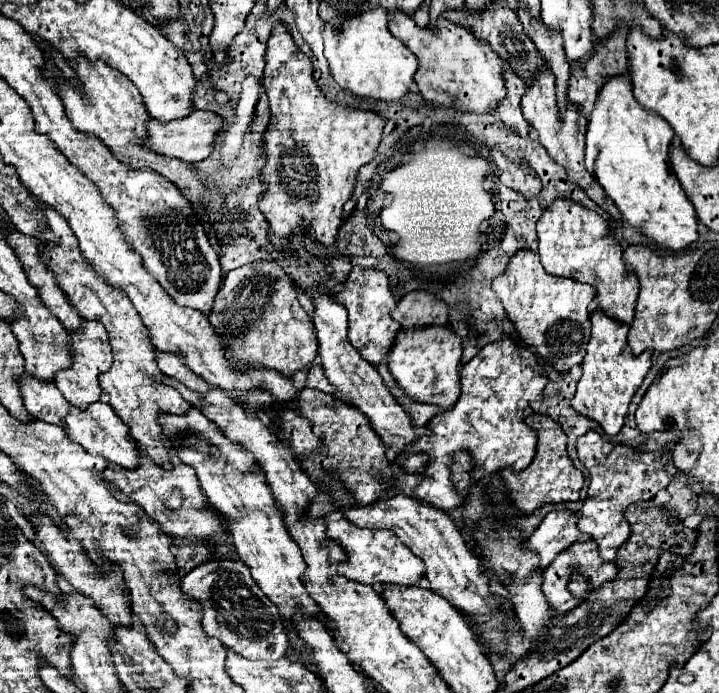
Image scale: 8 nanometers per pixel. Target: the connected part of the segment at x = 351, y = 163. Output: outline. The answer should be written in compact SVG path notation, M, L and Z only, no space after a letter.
M274 24L274 32L268 40L264 60L266 60L266 68L264 68L262 84L270 100L272 118L270 118L268 132L264 134L268 158L262 176L264 182L268 184L268 190L260 198L258 206L260 212L266 216L266 220L270 222L270 242L274 244L274 248L290 252L288 236L292 234L292 230L294 228L310 230L308 226L312 224L314 238L324 246L332 246L338 228L342 224L342 206L352 196L358 170L374 158L386 126L386 118L370 110L340 106L328 100L318 88L318 84L314 82L310 58L294 44L286 24Z

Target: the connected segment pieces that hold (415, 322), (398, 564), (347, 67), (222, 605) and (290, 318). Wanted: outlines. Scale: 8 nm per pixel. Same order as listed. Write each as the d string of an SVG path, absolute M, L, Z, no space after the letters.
M416 290L406 294L396 310L392 312L392 318L400 322L402 330L420 328L420 326L446 326L448 324L448 308L446 302L424 292Z
M346 518L328 522L328 536L336 540L344 550L346 550L346 562L338 566L338 572L344 574L350 580L358 580L362 584L400 584L400 586L414 586L418 580L424 578L426 566L406 544L394 536L390 530L368 530L368 528L358 528L350 524Z
M370 8L370 12L362 12L362 16L356 16L354 20L346 20L346 28L330 28L330 24L324 24L324 56L330 64L330 72L334 80L348 92L362 96L362 98L374 98L374 100L400 100L410 86L414 84L414 72L418 68L416 56L388 32L388 12L384 8Z
M206 560L200 566L196 566L192 572L188 572L182 578L182 592L196 598L204 608L202 626L208 636L218 638L226 648L234 650L236 654L250 658L250 660L280 660L288 650L286 630L282 628L282 620L278 620L278 608L270 598L258 588L254 578L250 576L250 570L242 560Z
M252 262L230 270L208 316L214 330L222 336L226 358L234 366L266 366L284 376L312 364L318 340L310 316L298 302L296 286L276 262Z

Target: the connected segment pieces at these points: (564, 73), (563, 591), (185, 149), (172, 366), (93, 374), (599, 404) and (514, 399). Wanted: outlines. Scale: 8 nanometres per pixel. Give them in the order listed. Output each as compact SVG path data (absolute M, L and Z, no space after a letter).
M526 4L518 8L518 18L556 78L556 100L558 100L560 112L564 112L568 102L566 90L568 90L568 78L570 78L570 64L566 64L566 54L562 52L562 36L558 36L558 32L550 32L550 28L542 24L542 20L530 16L530 12L526 12Z
M588 540L588 542L576 542L572 544L570 548L566 548L562 554L558 554L552 564L544 570L544 584L542 584L542 590L544 590L544 596L548 598L548 602L552 604L552 608L556 610L556 614L562 614L562 612L570 612L572 608L576 608L580 602L576 598L572 598L572 594L568 592L568 580L570 580L570 574L582 574L582 576L588 576L590 580L590 588L598 588L602 586L604 582L608 580L614 580L616 574L618 574L618 566L614 562L604 562L600 556L598 556L598 544L594 544L594 540Z
M192 110L188 118L180 118L174 122L158 122L158 120L148 120L148 140L146 146L150 146L154 152L170 156L170 158L180 158L184 162L202 162L206 160L212 150L214 150L214 138L222 130L224 120L214 114L214 112L204 112L204 110Z
M156 352L156 354L158 354L158 360L156 360L158 362L158 368L166 376L176 378L178 382L186 384L194 392L208 392L210 386L200 376L196 376L190 368L186 368L186 364L184 364L184 360L180 356L174 356L170 352Z
M84 320L82 330L70 332L70 338L72 338L70 348L74 350L74 354L72 354L74 364L72 364L72 368L56 374L56 386L70 404L74 404L76 408L88 408L90 404L98 402L100 394L102 394L102 388L98 384L98 376L102 372L108 372L112 366L112 350L108 344L108 334L100 322Z
M598 308L590 314L590 322L592 338L586 348L586 356L582 362L584 374L578 380L578 390L572 398L572 406L578 410L578 414L596 420L604 428L606 436L616 436L624 426L624 418L636 388L642 384L644 376L650 370L652 352L642 352L634 356L626 342L628 324L618 324L618 320L610 320L610 316L598 312Z
M504 336L502 342L498 344L486 344L482 348L482 352L478 352L478 356L474 356L474 360L470 360L468 364L462 366L460 370L460 396L454 404L454 408L434 416L428 422L428 428L434 430L430 436L422 436L418 438L412 446L410 452L426 452L428 454L428 466L422 474L402 474L398 470L398 464L394 462L392 466L396 468L394 472L394 480L392 480L392 492L404 492L406 496L414 496L416 500L422 500L434 508L440 508L444 512L452 512L454 508L458 508L458 504L462 504L462 494L456 492L454 484L450 482L450 462L452 462L452 452L466 448L476 464L474 470L474 478L482 480L488 478L490 474L502 470L502 468L514 468L514 472L524 470L536 452L536 432L524 424L524 410L530 406L532 400L540 400L542 390L548 382L548 378L542 374L542 366L538 364L536 356L530 350L518 348L518 344L510 338Z

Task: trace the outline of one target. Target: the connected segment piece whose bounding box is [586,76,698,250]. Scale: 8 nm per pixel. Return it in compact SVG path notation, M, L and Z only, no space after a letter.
M628 76L610 80L588 118L586 166L614 200L624 220L650 236L660 248L682 250L698 240L698 220L670 164L674 130L656 112L646 112L632 94Z

